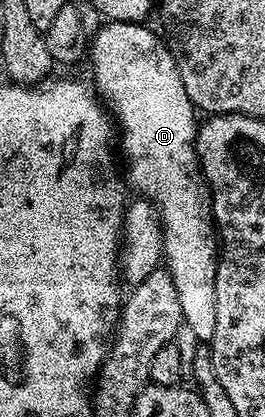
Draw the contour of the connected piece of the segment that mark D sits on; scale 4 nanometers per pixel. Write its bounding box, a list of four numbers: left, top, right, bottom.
[90,21,217,343]

